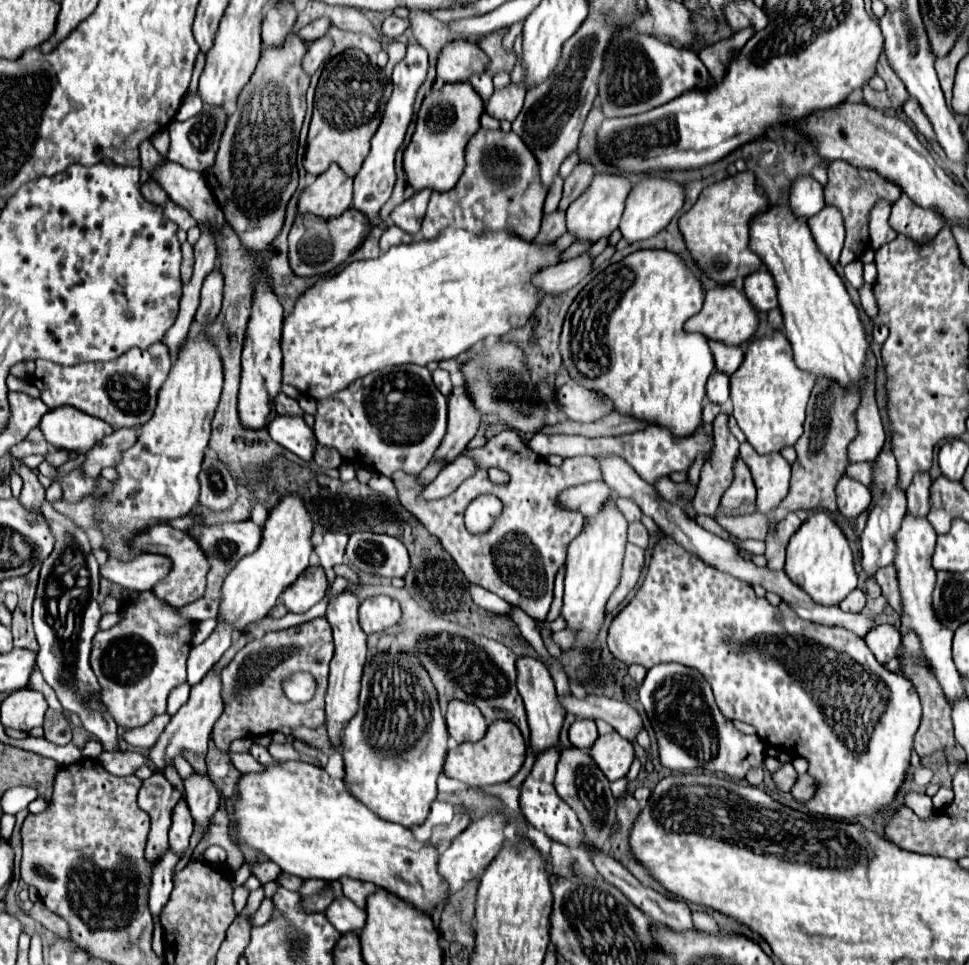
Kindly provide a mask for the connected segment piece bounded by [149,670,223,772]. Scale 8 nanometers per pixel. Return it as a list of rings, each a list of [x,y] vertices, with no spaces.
[[[209,670],[201,682],[191,686],[191,696],[189,696],[187,704],[183,704],[179,708],[179,712],[175,716],[171,716],[169,726],[165,728],[165,732],[159,736],[159,740],[155,742],[155,746],[149,752],[149,758],[155,764],[157,772],[163,772],[163,768],[167,764],[173,764],[173,758],[179,756],[185,748],[189,748],[197,754],[207,754],[207,742],[209,742],[209,736],[213,730],[213,724],[219,720],[219,716],[223,712],[221,690],[223,690],[221,674],[215,670]]]

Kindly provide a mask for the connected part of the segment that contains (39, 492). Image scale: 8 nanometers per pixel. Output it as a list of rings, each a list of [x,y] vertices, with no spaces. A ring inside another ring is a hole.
[[[11,456],[11,466],[13,466],[13,470],[21,476],[21,480],[23,480],[23,490],[21,490],[21,502],[29,508],[29,510],[35,510],[35,512],[41,512],[39,510],[39,504],[41,504],[41,500],[45,500],[45,488],[39,484],[39,480],[37,480],[37,474],[31,470],[31,468],[27,468],[19,458],[13,458]]]

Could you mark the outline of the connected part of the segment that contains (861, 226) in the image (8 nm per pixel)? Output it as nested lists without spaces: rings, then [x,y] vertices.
[[[833,160],[827,166],[829,170],[829,182],[825,186],[825,202],[831,206],[837,206],[843,212],[847,238],[845,238],[845,250],[841,252],[839,264],[847,266],[853,260],[859,260],[861,254],[869,248],[869,212],[879,200],[895,202],[901,196],[901,190],[883,176],[877,176],[873,170],[857,170],[849,162]]]

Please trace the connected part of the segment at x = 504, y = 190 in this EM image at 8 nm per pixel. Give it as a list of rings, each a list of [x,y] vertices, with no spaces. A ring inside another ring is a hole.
[[[479,128],[479,132],[467,142],[465,162],[467,166],[453,190],[431,194],[421,228],[423,238],[433,240],[441,228],[453,226],[465,228],[471,234],[481,234],[485,230],[509,230],[521,238],[533,240],[539,234],[547,188],[541,184],[539,164],[525,142],[513,130],[503,132],[499,128]],[[491,174],[509,176],[493,178]]]

